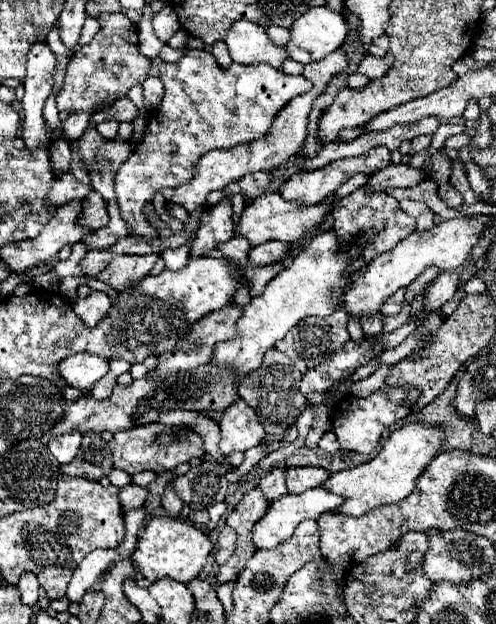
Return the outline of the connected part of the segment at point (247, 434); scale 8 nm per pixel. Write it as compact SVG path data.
M237 400L223 412L219 428L221 428L219 450L225 456L231 454L233 450L245 452L245 450L257 446L267 434L263 424L259 422L255 410L249 404L245 404L243 400Z

